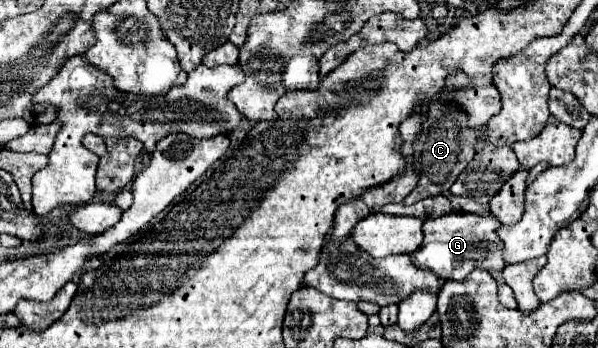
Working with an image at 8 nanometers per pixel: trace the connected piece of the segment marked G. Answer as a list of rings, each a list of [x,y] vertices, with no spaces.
[[[451,213],[437,219],[427,219],[423,223],[423,243],[417,251],[411,253],[413,261],[425,269],[435,273],[441,279],[455,279],[463,281],[473,269],[485,269],[489,273],[503,271],[505,259],[503,259],[503,243],[497,235],[499,221],[493,215],[473,215],[473,213]]]

